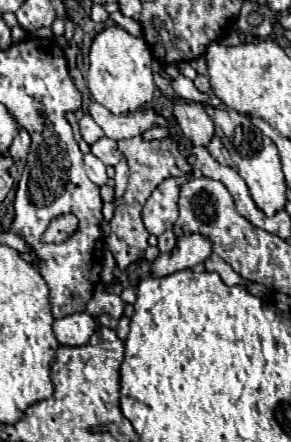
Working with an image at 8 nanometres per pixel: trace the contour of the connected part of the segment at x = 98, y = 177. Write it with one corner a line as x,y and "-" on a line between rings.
91,152
85,154
85,170
87,170
87,176
97,184
97,186
103,186
107,184
107,172
105,172
105,164

